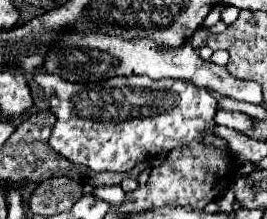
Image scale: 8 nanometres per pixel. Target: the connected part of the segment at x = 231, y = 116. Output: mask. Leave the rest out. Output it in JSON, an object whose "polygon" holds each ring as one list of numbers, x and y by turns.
{"polygon":[[219,111,215,115,215,121,219,125,227,125,237,131,247,131,251,127,251,117,245,113,239,113,239,111]]}

